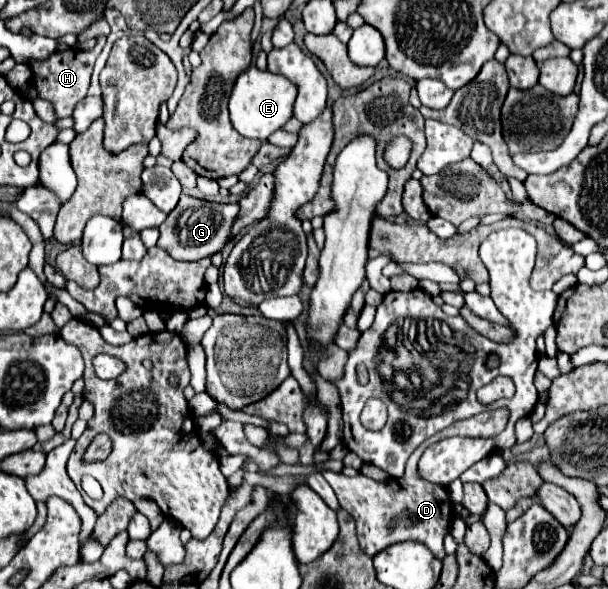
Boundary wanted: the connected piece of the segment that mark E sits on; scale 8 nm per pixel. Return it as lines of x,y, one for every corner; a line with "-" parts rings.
250,66
242,76
238,76
228,108
230,122
238,134
256,140
268,140
268,136
280,130
294,116
296,102
296,86
290,84
284,76
276,76
270,72
262,72
256,66

